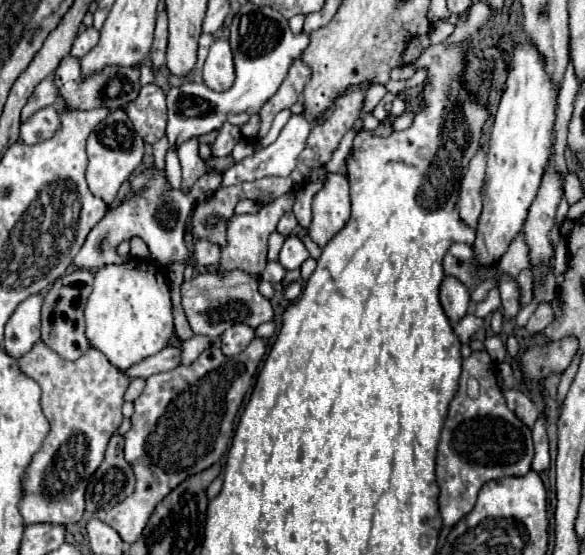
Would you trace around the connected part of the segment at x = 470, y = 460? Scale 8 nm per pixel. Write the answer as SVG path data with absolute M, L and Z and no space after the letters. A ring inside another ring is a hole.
M485 350L473 352L463 360L459 390L449 404L449 416L437 448L437 484L441 488L439 508L445 528L455 526L473 510L477 492L485 482L527 474L531 470L533 454L531 430L507 408L503 392L497 384L495 362ZM469 376L477 378L481 384L481 394L475 400L465 392L465 382Z

